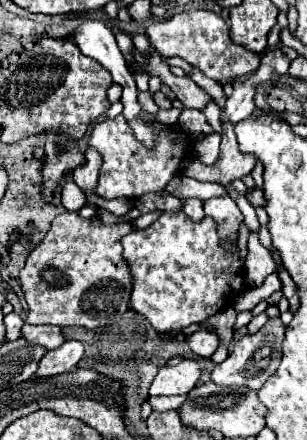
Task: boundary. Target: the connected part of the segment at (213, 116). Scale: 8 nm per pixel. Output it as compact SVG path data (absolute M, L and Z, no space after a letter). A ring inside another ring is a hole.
M209 103L203 110L206 120L213 128L214 132L222 134L223 128L220 119L221 110L215 103Z

